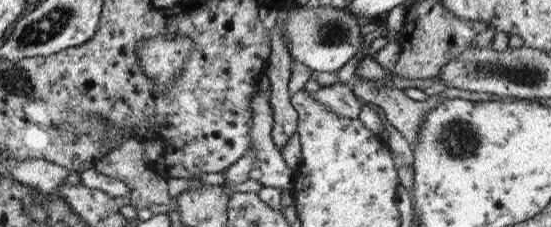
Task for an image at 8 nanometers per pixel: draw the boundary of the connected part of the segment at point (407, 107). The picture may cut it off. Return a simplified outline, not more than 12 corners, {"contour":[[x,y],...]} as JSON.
{"contour":[[354,77],[355,98],[374,104],[408,144],[441,94],[412,101],[394,86]]}

